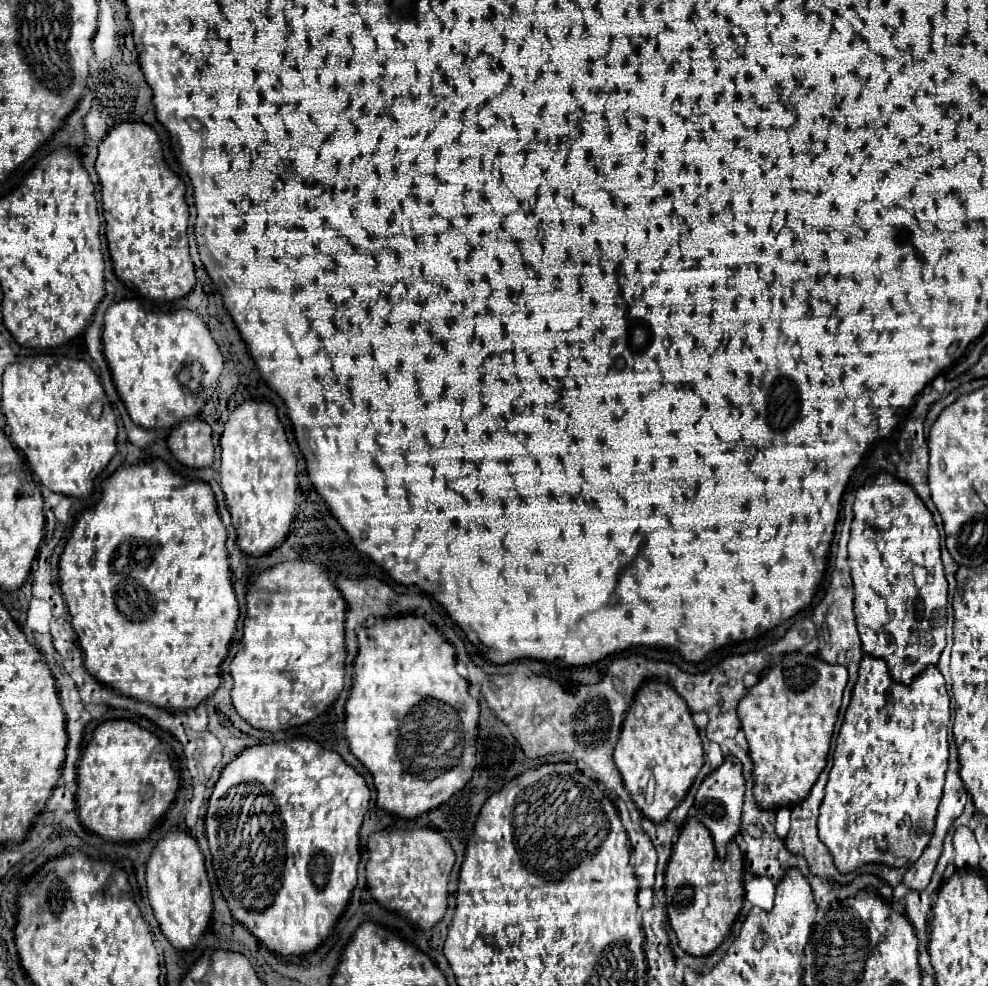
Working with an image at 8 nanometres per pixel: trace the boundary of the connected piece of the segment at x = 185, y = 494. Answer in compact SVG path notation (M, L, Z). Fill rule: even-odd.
M163 459L119 467L111 477L105 479L101 487L101 499L77 517L71 537L59 557L59 587L65 595L69 615L73 617L73 629L77 633L79 647L85 651L85 667L97 681L103 681L105 685L111 685L119 693L131 695L139 701L165 707L165 709L181 709L181 711L197 707L219 687L221 683L219 665L227 657L227 649L233 639L237 617L239 617L239 603L233 593L225 541L227 541L227 531L219 519L217 503L209 483L189 481L179 473L173 473L173 469Z

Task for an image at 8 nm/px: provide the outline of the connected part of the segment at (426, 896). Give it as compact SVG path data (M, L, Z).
M429 827L383 829L369 835L367 851L367 885L373 899L391 911L399 911L419 929L431 929L447 909L449 871L455 863L447 839Z

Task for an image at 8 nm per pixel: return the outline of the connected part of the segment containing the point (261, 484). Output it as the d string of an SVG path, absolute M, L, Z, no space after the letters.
M243 401L227 419L221 435L221 489L237 531L237 545L247 555L265 555L281 545L295 519L295 489L297 489L297 459L287 443L285 429L277 417L277 409L267 401Z

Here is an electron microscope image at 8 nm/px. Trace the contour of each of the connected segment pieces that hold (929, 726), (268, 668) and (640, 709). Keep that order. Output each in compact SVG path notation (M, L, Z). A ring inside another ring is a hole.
M865 655L859 665L859 679L851 693L843 725L837 735L833 767L819 811L819 839L831 851L841 873L849 873L863 863L883 863L903 867L919 859L935 827L935 813L941 801L949 743L949 695L937 665L927 665L909 685L891 681L887 663L881 657Z
M309 559L277 563L265 569L247 591L245 633L239 651L231 661L233 689L231 699L237 713L253 727L277 731L282 727L303 725L327 711L343 689L345 661L345 613L347 603L321 565Z
M647 679L635 693L615 745L615 765L631 799L651 821L663 821L681 803L693 779L703 767L703 745L683 697L661 679ZM655 777L653 801L647 799L647 783Z

